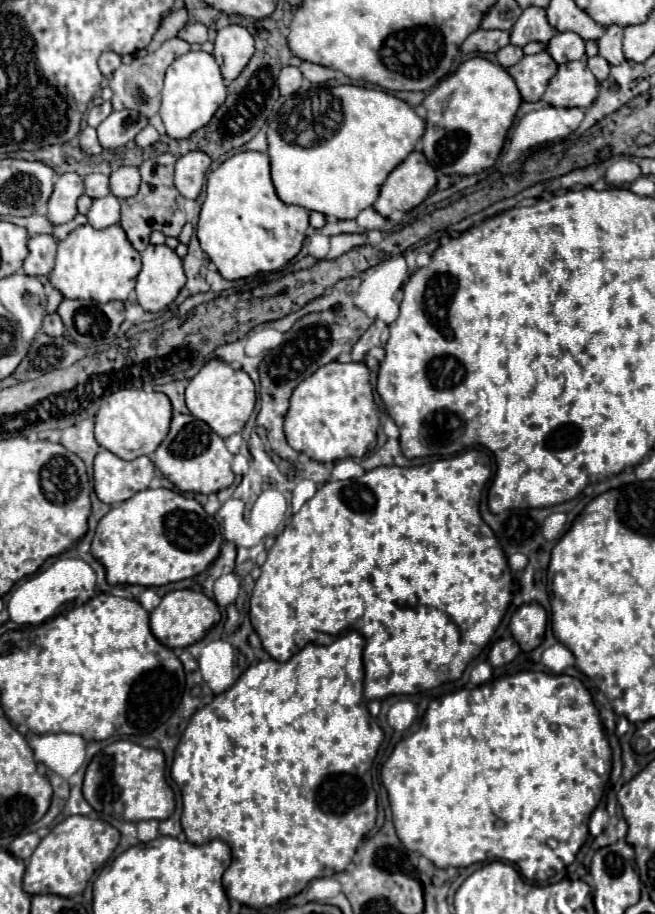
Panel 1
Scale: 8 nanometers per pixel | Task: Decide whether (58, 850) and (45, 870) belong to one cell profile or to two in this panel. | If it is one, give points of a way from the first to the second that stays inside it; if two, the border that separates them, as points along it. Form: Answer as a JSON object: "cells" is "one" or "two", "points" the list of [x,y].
{"cells":"one","points":[[59,865]]}

